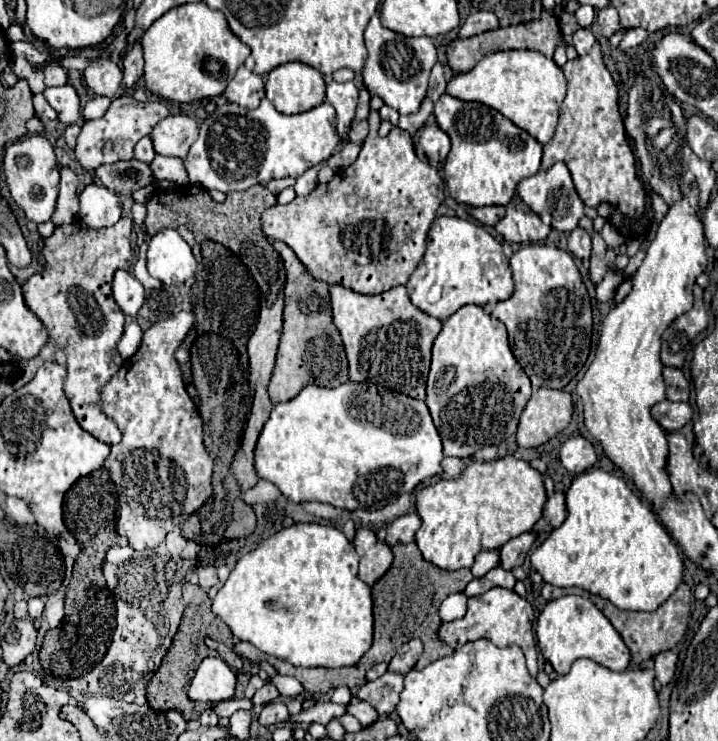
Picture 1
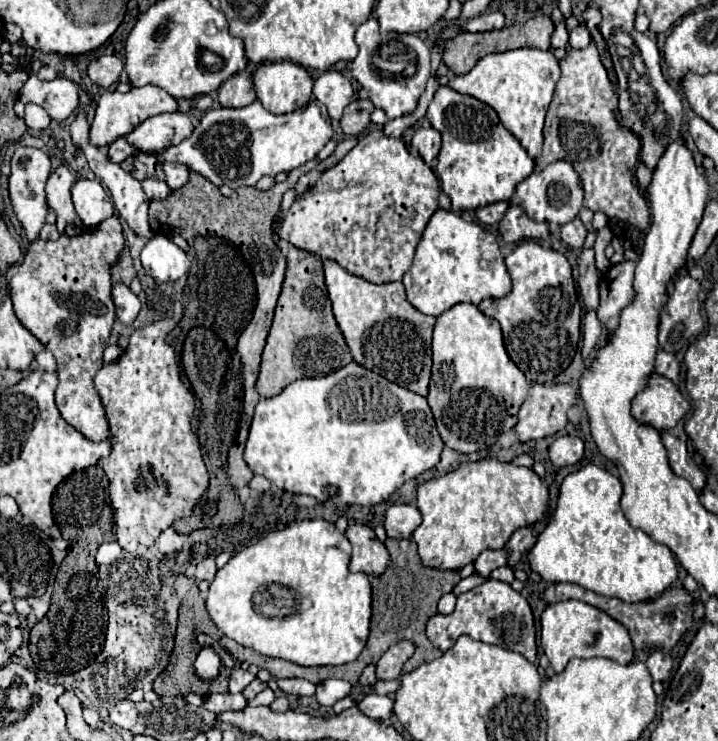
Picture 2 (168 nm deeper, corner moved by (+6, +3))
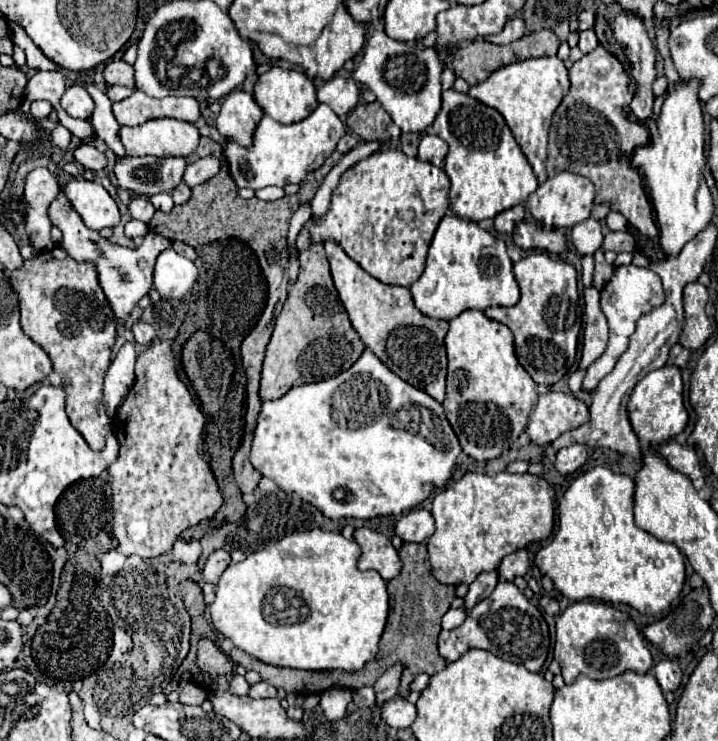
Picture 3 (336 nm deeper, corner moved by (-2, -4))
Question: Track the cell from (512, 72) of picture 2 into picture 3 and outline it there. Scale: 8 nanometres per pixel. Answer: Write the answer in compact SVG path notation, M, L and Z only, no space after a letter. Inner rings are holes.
M539 57L539 59L517 61L493 71L483 83L473 85L469 89L469 95L497 109L505 117L515 141L519 143L521 151L531 163L539 183L543 183L547 179L545 159L547 159L547 133L551 127L551 117L559 107L559 103L563 101L563 97L567 95L567 91L569 91L569 77L563 61L559 57Z

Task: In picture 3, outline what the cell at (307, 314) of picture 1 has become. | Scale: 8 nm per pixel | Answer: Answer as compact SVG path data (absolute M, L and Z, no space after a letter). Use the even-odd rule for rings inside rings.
M311 245L299 253L299 277L293 283L289 297L275 321L275 331L267 345L263 373L261 373L261 399L271 401L283 397L291 387L337 377L347 371L363 353L363 343L349 323L343 303L329 273L329 263L323 245Z

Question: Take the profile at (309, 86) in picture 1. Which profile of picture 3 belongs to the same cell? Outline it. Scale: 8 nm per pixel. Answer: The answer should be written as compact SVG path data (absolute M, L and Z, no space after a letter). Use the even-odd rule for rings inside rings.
M273 65L267 73L259 75L253 95L255 95L255 101L259 103L259 107L279 123L297 123L297 121L309 117L319 105L317 89L307 75L293 71L293 69L277 67L277 65Z

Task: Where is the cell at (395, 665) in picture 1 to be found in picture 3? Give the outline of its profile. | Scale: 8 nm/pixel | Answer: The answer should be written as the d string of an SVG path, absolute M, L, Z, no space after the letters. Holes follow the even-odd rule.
M395 663L393 667L389 667L373 685L377 691L377 697L383 697L383 701L393 699L399 691L399 681L401 681L401 673L403 673L403 665Z

